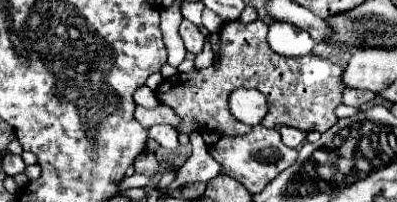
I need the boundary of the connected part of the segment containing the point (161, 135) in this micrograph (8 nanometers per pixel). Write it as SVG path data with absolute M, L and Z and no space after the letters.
M154 125L152 129L148 129L148 139L156 141L162 149L176 151L176 149L180 147L178 133L176 133L176 129L170 127L170 125Z

